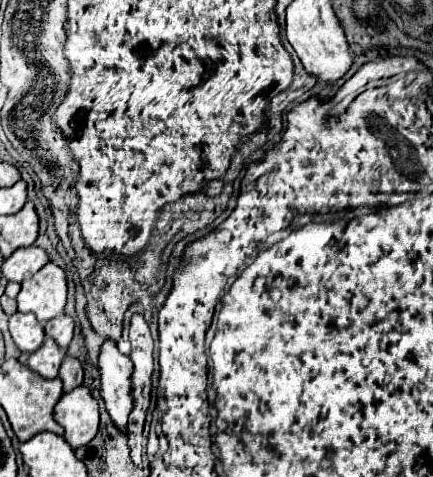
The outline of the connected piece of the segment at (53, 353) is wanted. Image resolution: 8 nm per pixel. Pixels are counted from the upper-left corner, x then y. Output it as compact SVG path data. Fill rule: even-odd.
M46 339L38 351L30 353L26 365L38 375L42 375L46 379L54 379L58 375L62 359L64 359L64 355L62 355L60 347L54 343L54 339Z

